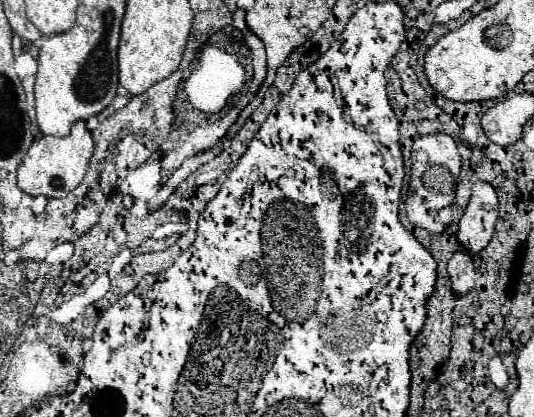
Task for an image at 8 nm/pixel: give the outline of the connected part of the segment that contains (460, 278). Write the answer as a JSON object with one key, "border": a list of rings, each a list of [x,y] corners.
{"border":[[[466,250],[452,254],[446,270],[448,270],[450,282],[452,282],[452,290],[456,294],[468,294],[476,286],[474,262],[472,262],[472,256]]]}

